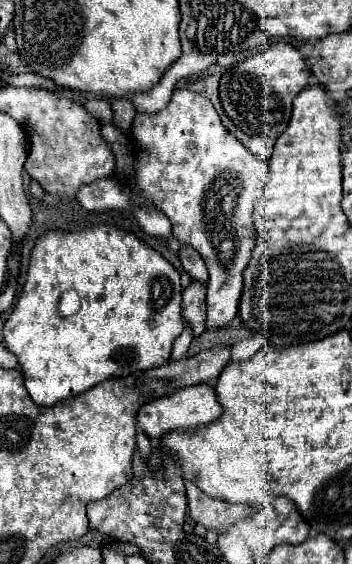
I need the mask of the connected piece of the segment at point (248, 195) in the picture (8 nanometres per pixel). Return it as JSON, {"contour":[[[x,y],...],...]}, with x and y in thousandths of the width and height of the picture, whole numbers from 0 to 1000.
{"contour":[[[500,158],[483,183],[443,200],[386,200],[381,207],[381,246],[398,261],[386,275],[386,321],[409,339],[415,353],[483,388],[489,417],[506,427],[545,434],[580,459],[597,498],[585,527],[585,580],[636,580],[676,559],[688,523],[688,484],[727,438],[727,399],[716,374],[699,371],[744,339],[761,317],[761,293],[727,282],[625,215],[608,186],[545,161]]]}

